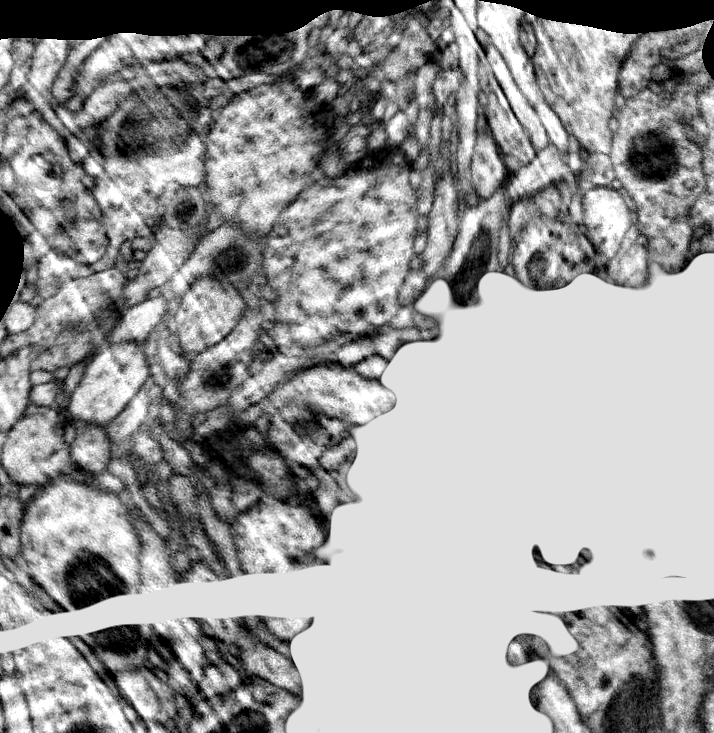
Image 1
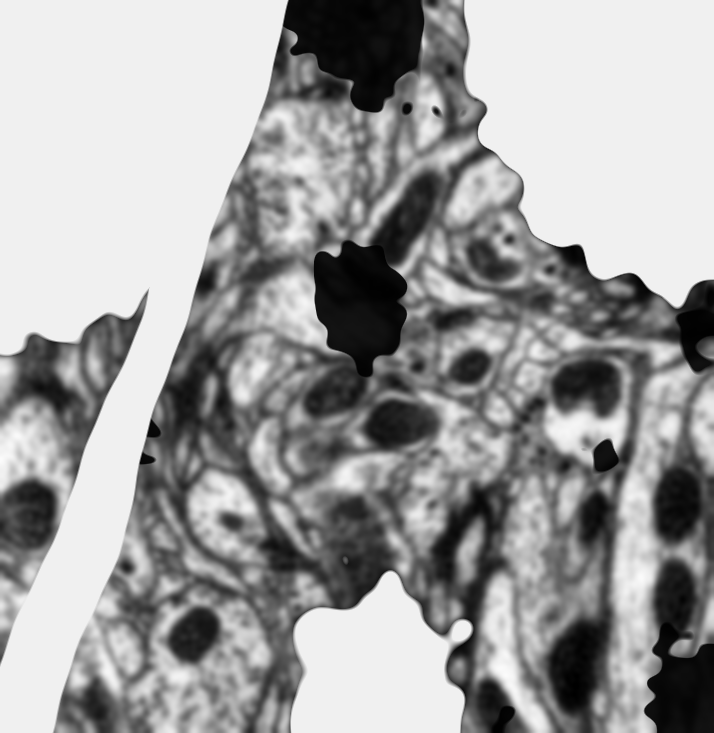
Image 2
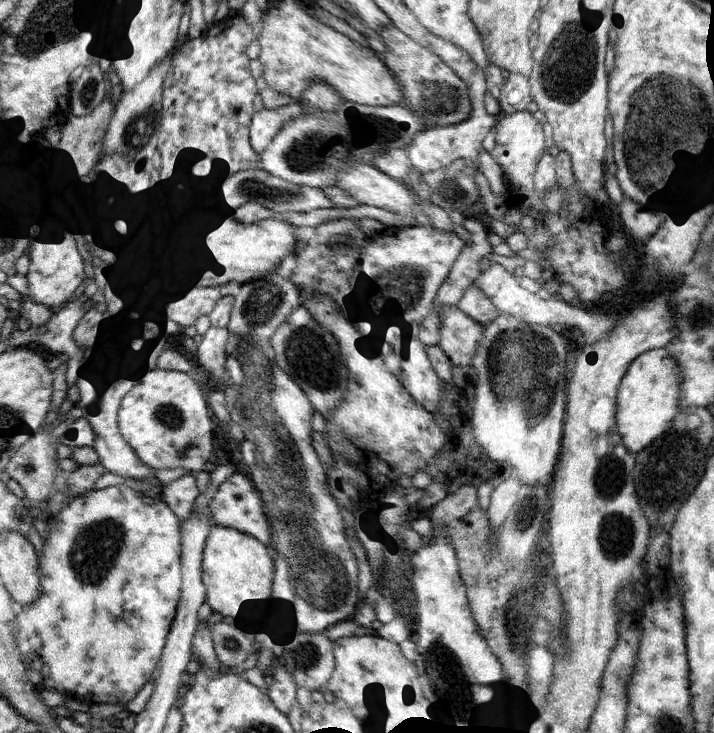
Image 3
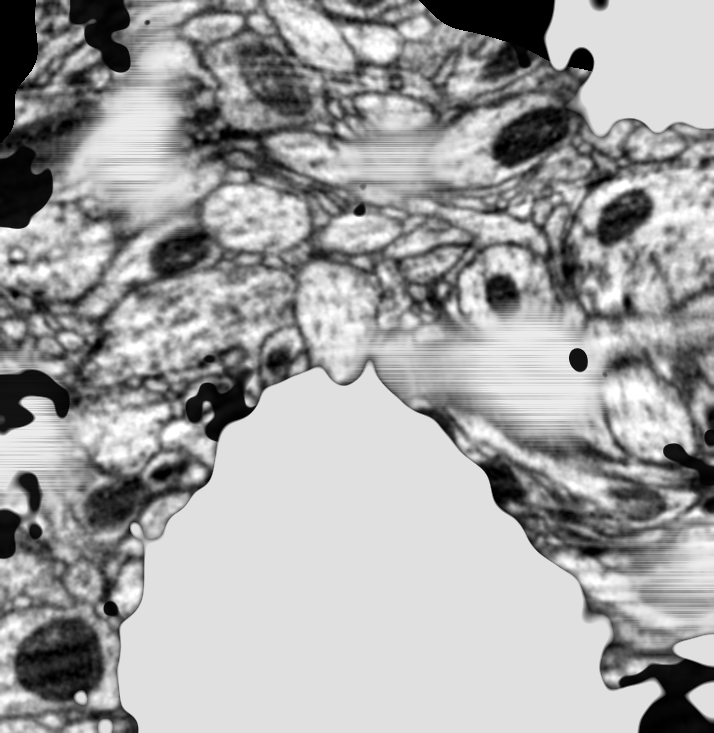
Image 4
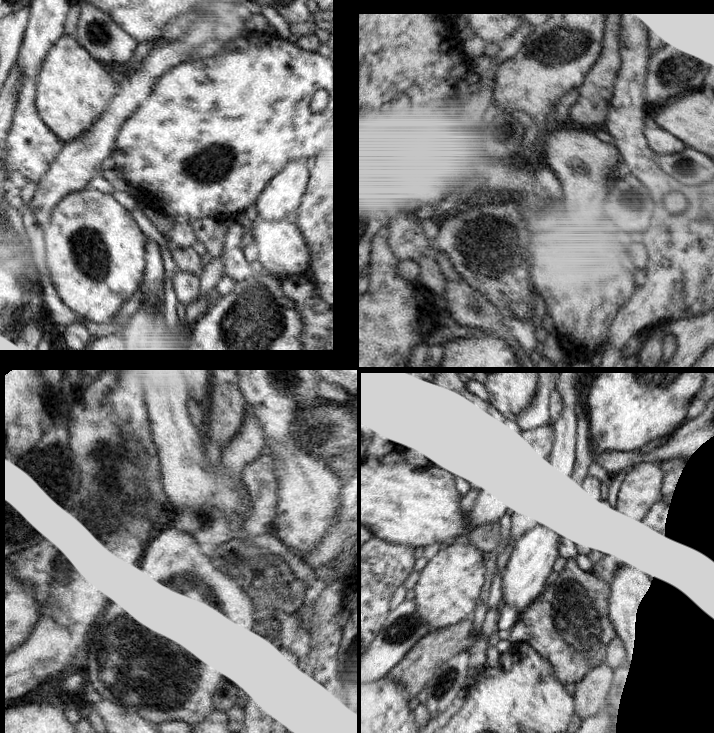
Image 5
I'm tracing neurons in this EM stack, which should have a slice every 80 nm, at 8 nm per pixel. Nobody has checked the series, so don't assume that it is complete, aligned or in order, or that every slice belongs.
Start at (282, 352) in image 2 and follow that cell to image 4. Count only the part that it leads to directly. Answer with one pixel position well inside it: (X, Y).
(394, 301)

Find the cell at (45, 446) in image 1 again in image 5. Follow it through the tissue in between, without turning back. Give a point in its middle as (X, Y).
(641, 487)

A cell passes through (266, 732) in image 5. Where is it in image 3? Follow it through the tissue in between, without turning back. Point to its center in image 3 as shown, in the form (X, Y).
(421, 382)

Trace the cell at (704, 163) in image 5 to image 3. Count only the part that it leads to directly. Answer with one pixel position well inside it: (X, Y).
(281, 196)

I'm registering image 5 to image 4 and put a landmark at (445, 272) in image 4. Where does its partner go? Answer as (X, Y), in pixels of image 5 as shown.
(95, 341)

